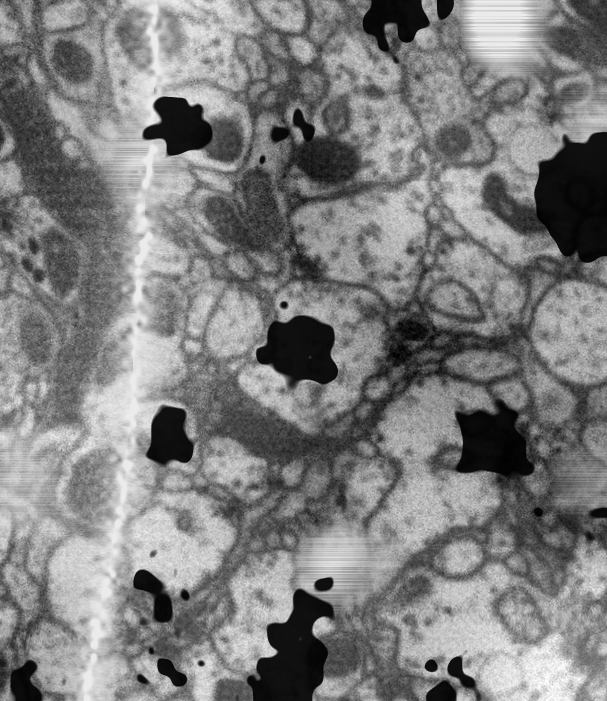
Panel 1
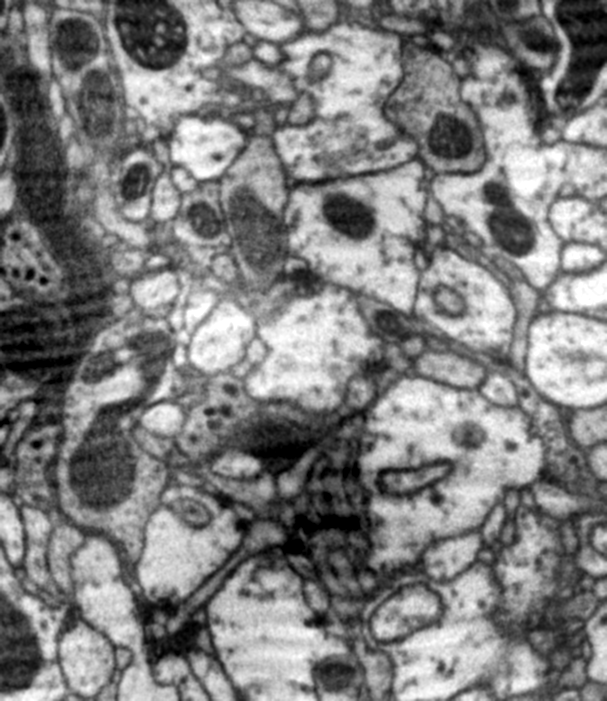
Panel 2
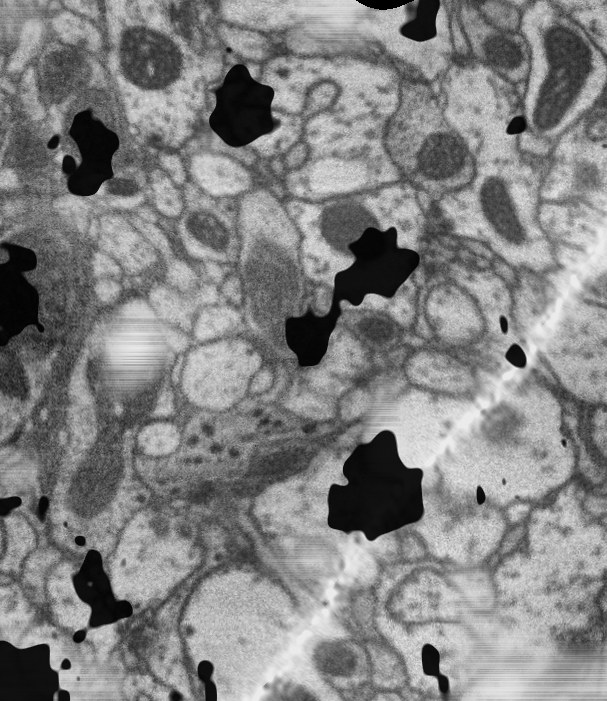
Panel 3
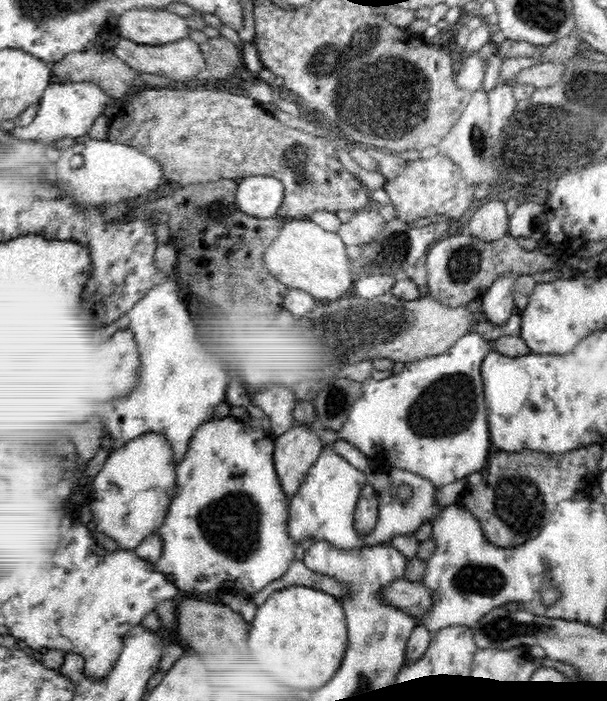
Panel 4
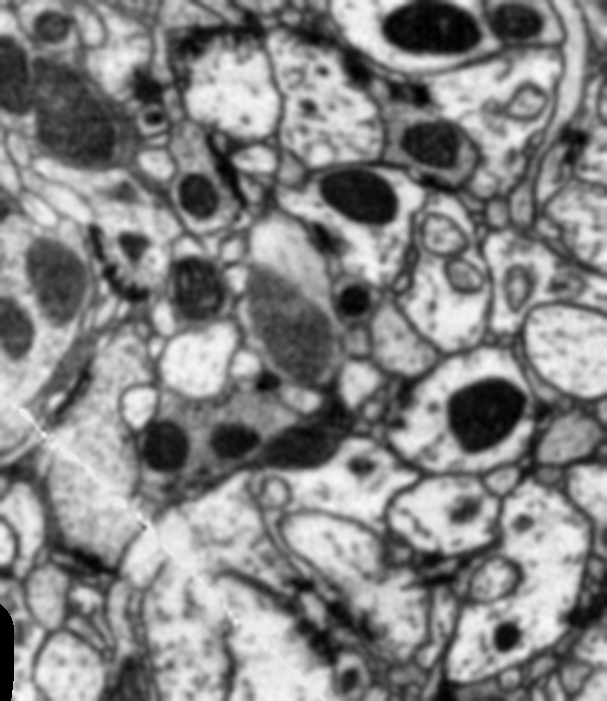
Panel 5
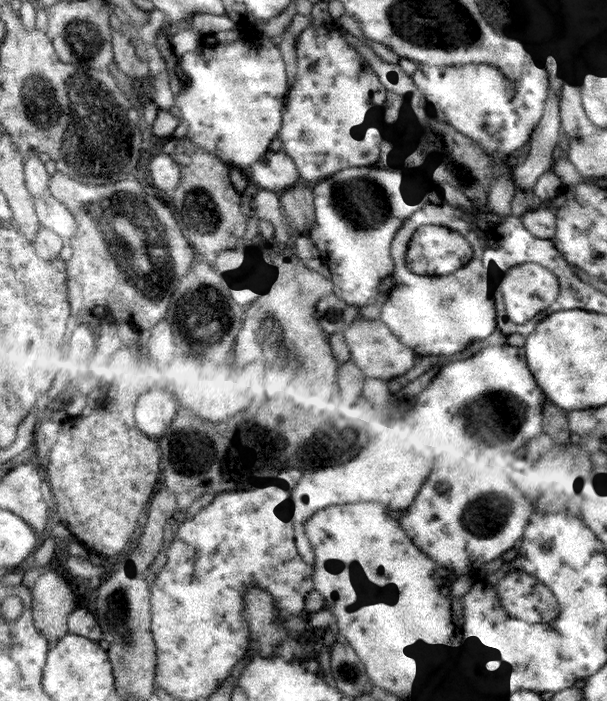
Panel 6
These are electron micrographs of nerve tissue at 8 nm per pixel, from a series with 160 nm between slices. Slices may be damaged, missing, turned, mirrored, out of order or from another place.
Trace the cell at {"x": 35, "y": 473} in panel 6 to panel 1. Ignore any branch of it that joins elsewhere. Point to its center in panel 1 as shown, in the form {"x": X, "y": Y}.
{"x": 30, "y": 597}

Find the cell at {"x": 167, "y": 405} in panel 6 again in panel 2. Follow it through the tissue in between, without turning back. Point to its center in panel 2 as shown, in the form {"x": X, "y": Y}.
{"x": 164, "y": 420}

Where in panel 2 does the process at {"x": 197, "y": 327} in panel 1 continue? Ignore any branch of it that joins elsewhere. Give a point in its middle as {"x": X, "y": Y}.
{"x": 199, "y": 306}

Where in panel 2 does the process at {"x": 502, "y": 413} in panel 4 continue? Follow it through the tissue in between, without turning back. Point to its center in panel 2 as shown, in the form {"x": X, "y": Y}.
{"x": 347, "y": 140}

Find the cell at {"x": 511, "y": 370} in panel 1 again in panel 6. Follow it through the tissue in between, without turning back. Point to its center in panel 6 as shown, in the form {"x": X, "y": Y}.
{"x": 373, "y": 348}

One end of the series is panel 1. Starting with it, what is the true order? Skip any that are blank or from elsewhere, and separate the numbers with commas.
1, 2, 3, 4, 5, 6

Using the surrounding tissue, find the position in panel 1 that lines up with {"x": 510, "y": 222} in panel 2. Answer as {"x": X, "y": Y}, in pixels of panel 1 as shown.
{"x": 524, "y": 204}

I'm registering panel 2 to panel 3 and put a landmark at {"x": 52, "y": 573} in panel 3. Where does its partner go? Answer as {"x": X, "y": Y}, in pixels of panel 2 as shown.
{"x": 78, "y": 571}

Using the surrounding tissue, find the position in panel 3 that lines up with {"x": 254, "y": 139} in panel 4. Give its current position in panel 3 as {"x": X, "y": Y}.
{"x": 95, "y": 447}

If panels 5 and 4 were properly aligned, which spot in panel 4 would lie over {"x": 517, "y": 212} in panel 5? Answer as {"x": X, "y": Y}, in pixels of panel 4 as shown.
{"x": 438, "y": 592}

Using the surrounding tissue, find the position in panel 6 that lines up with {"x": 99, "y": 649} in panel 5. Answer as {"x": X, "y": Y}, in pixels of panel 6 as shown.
{"x": 103, "y": 645}

